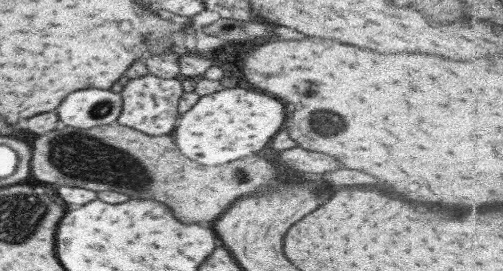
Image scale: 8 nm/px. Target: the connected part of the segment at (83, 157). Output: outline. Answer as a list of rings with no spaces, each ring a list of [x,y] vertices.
[[[116,121],[105,126],[90,129],[74,129],[64,127],[58,131],[50,131],[32,141],[30,163],[31,177],[44,183],[56,183],[66,187],[82,187],[90,191],[116,191],[124,193],[132,199],[152,199],[168,205],[180,223],[204,223],[214,221],[226,207],[230,207],[236,199],[246,197],[254,191],[266,191],[278,182],[276,169],[271,162],[260,157],[244,157],[222,167],[202,167],[190,159],[186,159],[174,145],[168,135],[151,136],[135,129],[118,125]]]

